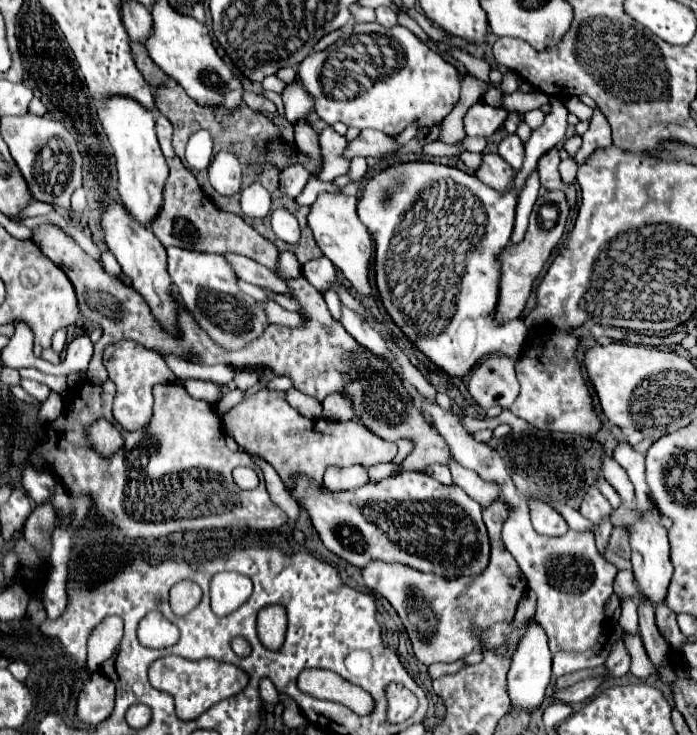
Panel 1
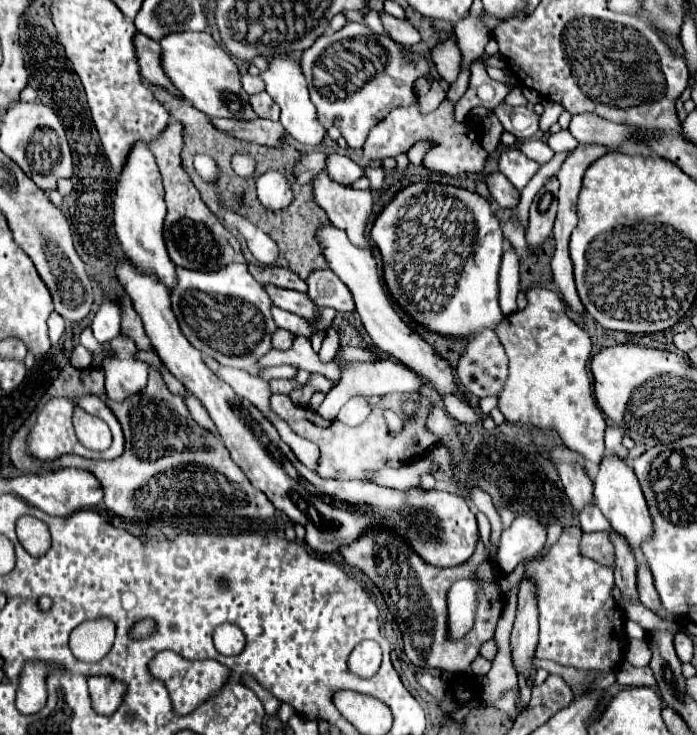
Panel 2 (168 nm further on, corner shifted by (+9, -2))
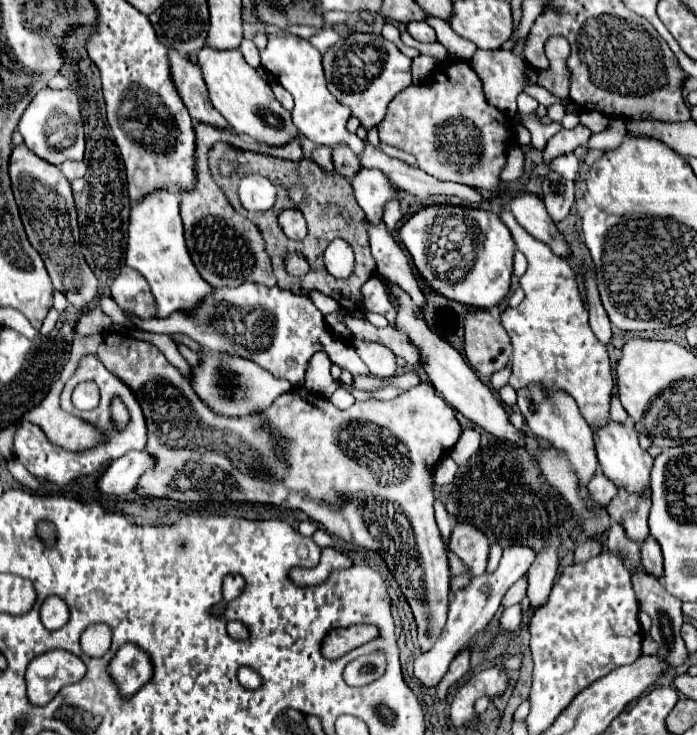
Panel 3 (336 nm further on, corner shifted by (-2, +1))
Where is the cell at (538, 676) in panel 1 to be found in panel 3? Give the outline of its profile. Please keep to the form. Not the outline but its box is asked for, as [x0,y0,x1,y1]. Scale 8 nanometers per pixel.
[527,536,559,610]

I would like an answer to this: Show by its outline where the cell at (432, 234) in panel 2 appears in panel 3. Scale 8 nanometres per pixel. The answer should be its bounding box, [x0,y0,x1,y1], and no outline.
[397,206,515,310]

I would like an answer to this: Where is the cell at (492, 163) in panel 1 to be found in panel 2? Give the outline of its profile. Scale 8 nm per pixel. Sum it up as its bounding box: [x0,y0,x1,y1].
[488,173,520,209]

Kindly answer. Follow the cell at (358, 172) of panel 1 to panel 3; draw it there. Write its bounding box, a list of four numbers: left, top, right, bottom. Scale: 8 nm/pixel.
[323,30,413,132]

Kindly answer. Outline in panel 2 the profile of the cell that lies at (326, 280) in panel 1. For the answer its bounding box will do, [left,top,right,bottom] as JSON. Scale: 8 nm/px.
[308,271,356,311]

